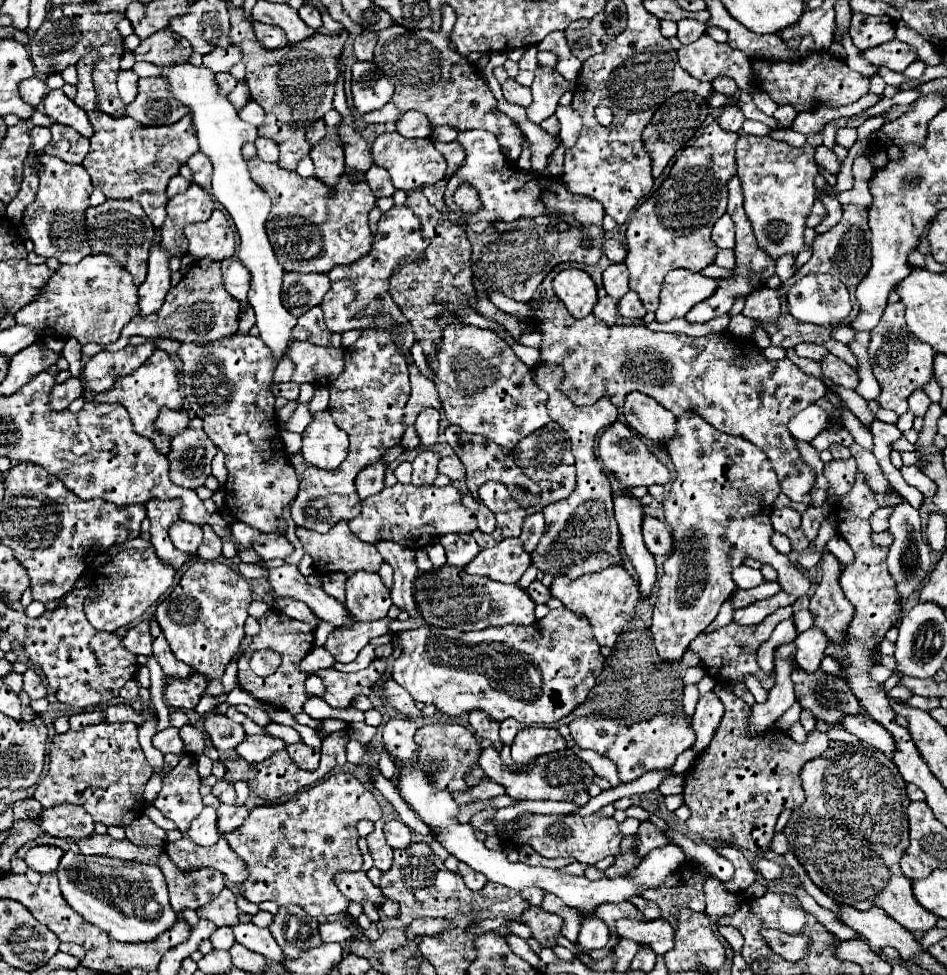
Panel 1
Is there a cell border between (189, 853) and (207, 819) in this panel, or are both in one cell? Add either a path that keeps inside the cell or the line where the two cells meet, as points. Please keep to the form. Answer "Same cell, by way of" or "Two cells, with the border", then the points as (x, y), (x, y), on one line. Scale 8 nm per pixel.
Two cells, with the border (186, 834), (191, 839), (191, 842), (194, 842), (196, 845), (199, 845), (200, 847), (214, 846), (221, 839), (222, 835)

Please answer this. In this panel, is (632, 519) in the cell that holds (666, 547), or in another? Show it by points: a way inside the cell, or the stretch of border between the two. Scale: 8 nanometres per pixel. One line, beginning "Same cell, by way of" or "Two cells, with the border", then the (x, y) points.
Two cells, with the border (643, 515), (642, 535), (644, 538), (644, 543), (646, 544), (646, 549), (648, 549), (648, 551), (650, 551), (650, 553), (655, 556)

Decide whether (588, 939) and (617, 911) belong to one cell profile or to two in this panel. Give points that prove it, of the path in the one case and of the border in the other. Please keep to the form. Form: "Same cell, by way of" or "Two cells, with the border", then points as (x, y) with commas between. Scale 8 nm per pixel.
Two cells, with the border (592, 911), (592, 913), (598, 919), (602, 919), (602, 921), (606, 923), (606, 925), (610, 928), (611, 934)

